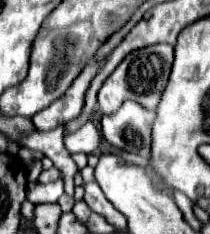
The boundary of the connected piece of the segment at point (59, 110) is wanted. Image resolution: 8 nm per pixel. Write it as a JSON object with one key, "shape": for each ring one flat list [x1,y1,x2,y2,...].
{"shape":[[86,66,64,96,54,100,48,108,44,108,44,112,38,112,32,118,32,124,36,126,36,130,52,130,56,126,66,124,68,120,74,120,80,114,80,108,84,106,86,90,96,72,98,72,98,66]]}

